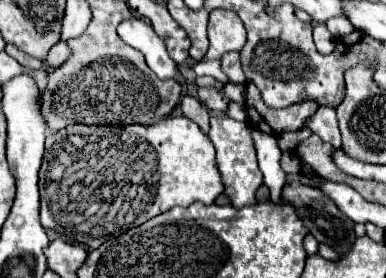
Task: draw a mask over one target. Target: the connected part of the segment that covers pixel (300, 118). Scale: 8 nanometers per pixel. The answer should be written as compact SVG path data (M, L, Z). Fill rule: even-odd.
M253 83L247 85L247 121L265 133L281 135L283 131L297 131L303 127L303 121L317 111L315 101L301 101L285 109L271 109L261 101L261 95Z

